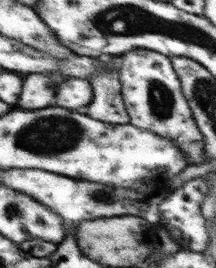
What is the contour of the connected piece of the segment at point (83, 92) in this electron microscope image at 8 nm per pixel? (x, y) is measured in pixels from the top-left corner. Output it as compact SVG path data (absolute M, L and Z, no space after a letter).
M69 77L54 97L53 105L79 112L91 103L93 89L89 80Z

